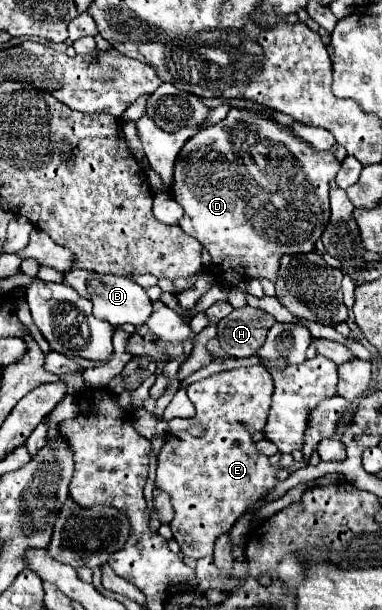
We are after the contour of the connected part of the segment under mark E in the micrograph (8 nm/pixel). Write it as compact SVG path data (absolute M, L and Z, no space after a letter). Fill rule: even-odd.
M263 365L239 367L239 369L215 373L207 379L191 383L187 387L187 395L189 395L191 403L195 405L197 413L191 419L175 417L169 421L169 429L165 433L163 447L157 455L155 485L161 491L169 493L169 497L171 497L171 505L175 509L175 517L169 523L169 527L173 531L173 539L179 543L185 557L199 559L199 557L211 555L215 539L219 535L227 533L233 527L233 523L249 507L253 507L257 501L265 499L273 491L273 487L279 483L277 473L281 467L271 465L269 457L263 455L261 451L257 451L255 441L253 441L253 433L263 431L263 427L265 427L267 411L269 411L271 395L273 395L273 379ZM193 423L201 423L205 427L205 435L201 439L187 433L187 427Z

